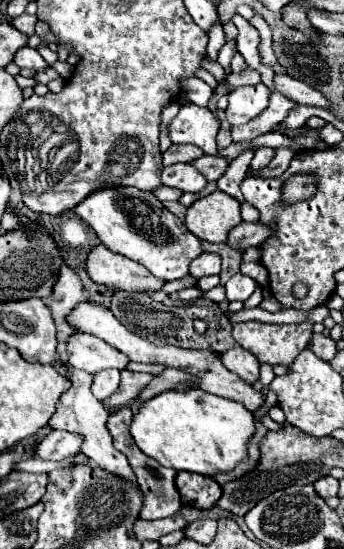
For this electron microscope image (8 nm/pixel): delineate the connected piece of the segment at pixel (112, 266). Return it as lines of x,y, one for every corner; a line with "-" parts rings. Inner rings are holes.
104,244
90,250
84,268
94,282
110,284
128,292
160,290
164,284
164,280
156,280
142,264
122,254
114,254

